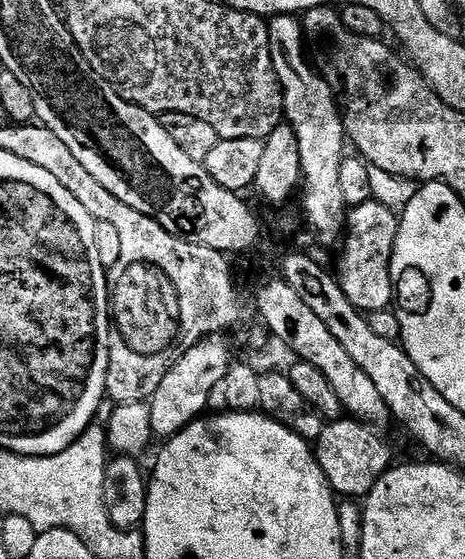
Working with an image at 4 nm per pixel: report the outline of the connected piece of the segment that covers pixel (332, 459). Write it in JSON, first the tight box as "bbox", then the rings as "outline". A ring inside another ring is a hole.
{"bbox":[314,417,393,498],"outline":[[[349,417],[333,420],[323,426],[320,437],[314,443],[315,455],[327,486],[333,488],[337,496],[365,498],[379,477],[393,464],[391,447],[375,431],[371,424]]]}

